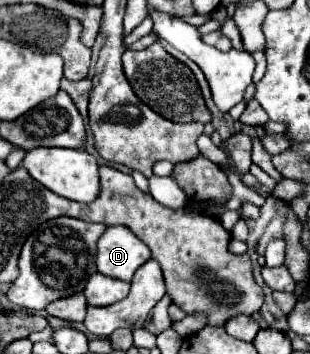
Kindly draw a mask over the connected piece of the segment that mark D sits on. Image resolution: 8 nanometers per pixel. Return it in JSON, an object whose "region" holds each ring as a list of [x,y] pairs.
{"region":[[[107,227],[97,245],[97,271],[121,281],[131,281],[133,273],[151,259],[151,251],[129,227]]]}

